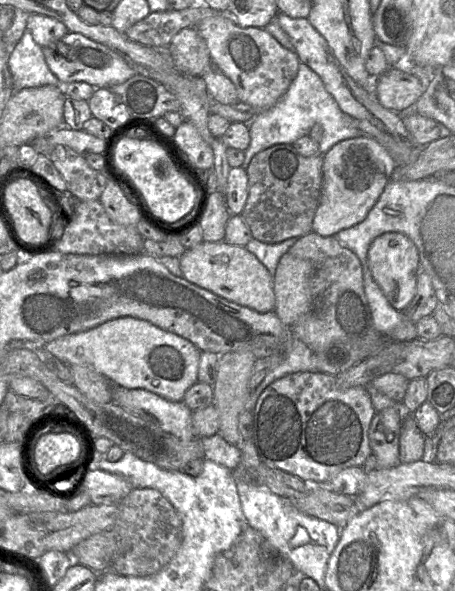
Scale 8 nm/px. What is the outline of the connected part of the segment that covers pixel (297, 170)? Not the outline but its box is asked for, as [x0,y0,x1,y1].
[241,144,323,244]

